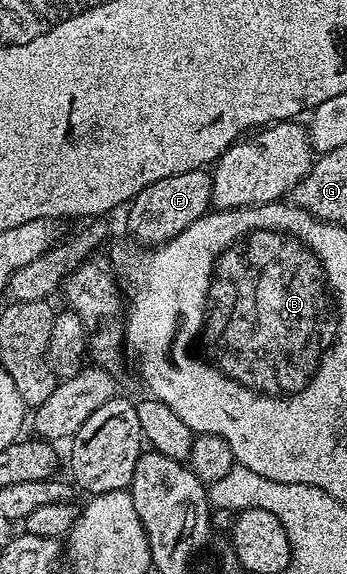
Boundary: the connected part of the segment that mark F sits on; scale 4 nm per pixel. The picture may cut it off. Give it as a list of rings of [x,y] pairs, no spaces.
[[[211,170],[174,173],[174,177],[162,177],[162,181],[154,181],[154,185],[146,185],[142,193],[134,196],[132,202],[127,204],[128,216],[125,217],[124,223],[141,248],[155,249],[160,244],[168,243],[174,237],[178,237],[182,229],[194,225],[194,221],[208,214],[211,207]]]

